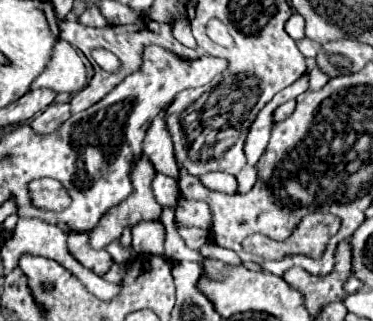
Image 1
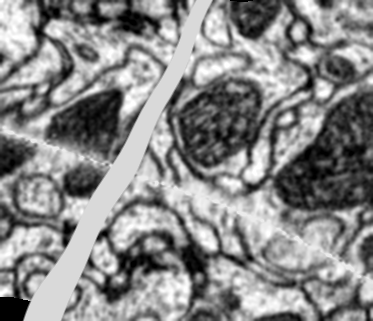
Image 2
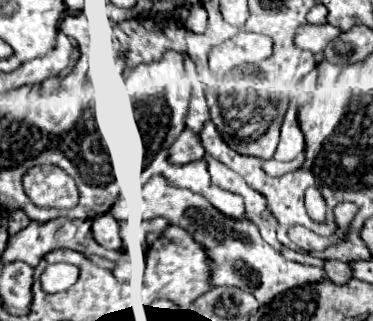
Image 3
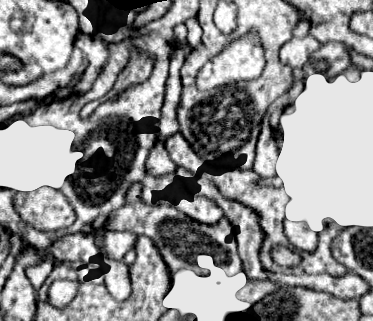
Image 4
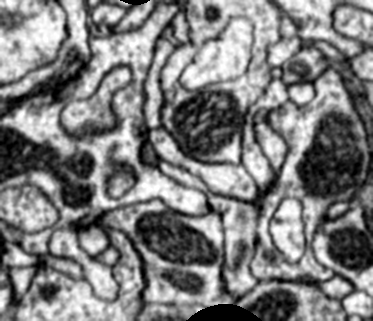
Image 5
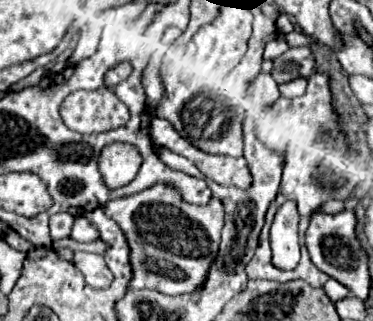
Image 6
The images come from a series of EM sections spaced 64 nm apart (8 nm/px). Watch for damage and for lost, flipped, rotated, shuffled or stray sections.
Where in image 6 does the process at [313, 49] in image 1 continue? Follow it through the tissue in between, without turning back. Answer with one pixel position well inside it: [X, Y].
[275, 49]

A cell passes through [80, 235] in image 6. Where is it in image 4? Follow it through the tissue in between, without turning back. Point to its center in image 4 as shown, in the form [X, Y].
[117, 244]

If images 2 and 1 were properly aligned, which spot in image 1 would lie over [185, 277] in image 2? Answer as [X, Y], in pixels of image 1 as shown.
[171, 271]

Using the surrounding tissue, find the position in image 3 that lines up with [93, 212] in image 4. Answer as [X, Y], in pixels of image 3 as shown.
[97, 196]

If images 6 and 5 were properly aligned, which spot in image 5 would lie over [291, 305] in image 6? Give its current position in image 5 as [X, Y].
[297, 304]

